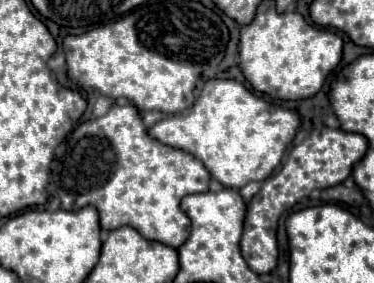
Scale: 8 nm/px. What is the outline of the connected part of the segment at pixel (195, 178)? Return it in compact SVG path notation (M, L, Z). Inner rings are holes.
M133 104L127 106L111 106L109 112L97 120L79 124L57 148L55 160L51 164L51 184L49 194L61 200L63 210L77 212L85 206L95 206L99 212L99 224L103 230L115 230L121 226L133 226L147 240L155 240L167 244L171 248L179 248L189 236L189 218L181 212L179 202L187 194L207 192L209 188L209 172L207 168L195 160L191 154L183 150L175 150L171 146L159 144L153 140L137 114Z

